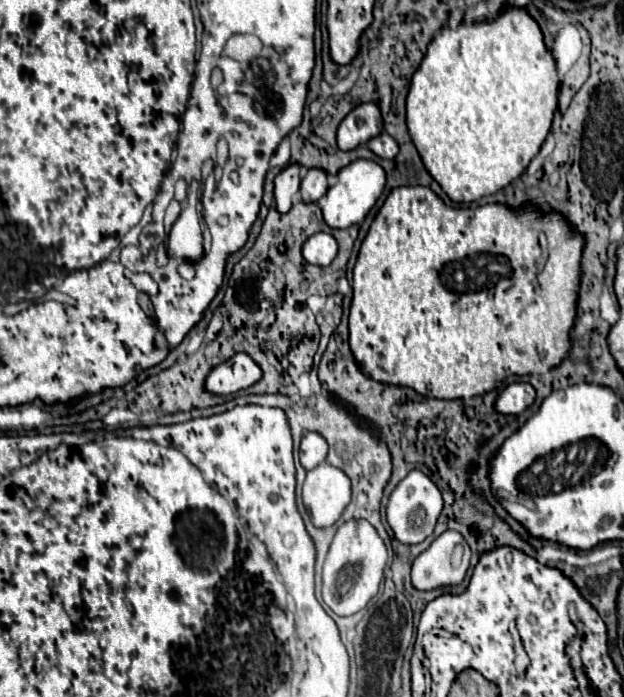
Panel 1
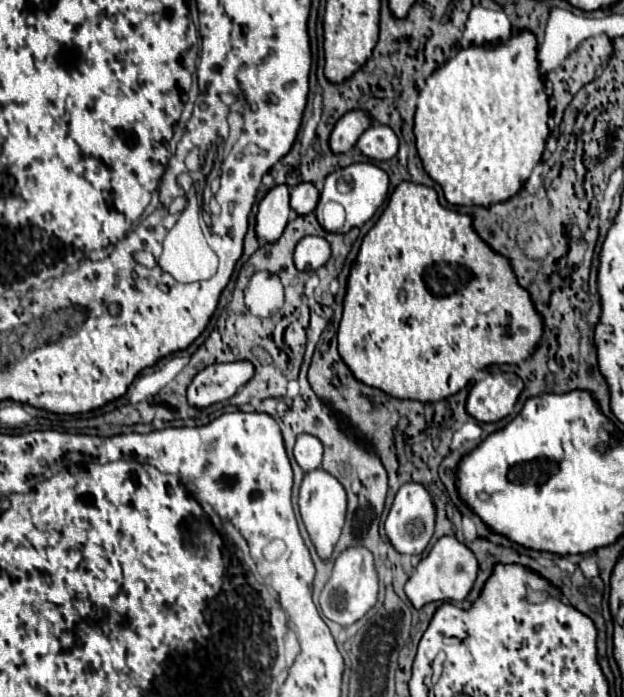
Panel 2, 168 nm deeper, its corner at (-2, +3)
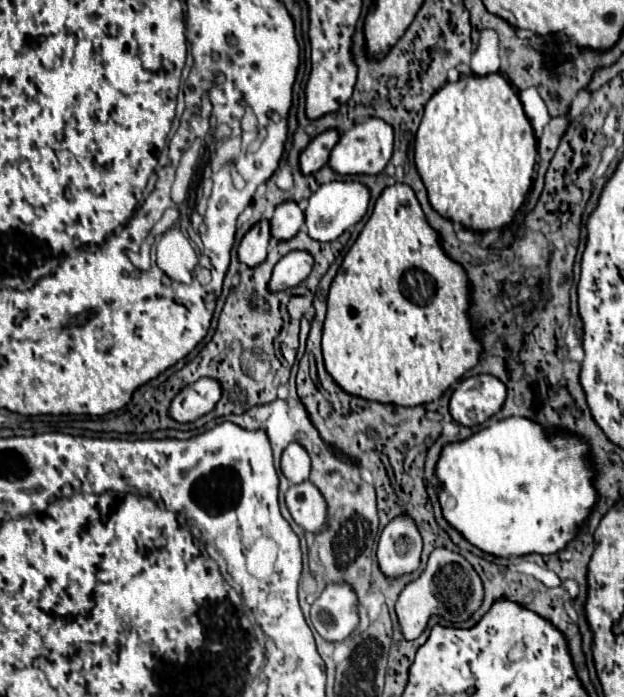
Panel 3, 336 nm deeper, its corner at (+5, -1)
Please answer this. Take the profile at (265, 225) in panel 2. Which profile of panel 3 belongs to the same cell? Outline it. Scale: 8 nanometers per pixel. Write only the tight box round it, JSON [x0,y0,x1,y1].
[237,222,271,268]

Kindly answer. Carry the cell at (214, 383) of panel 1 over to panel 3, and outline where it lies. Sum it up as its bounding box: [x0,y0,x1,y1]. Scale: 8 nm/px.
[169,378,221,424]

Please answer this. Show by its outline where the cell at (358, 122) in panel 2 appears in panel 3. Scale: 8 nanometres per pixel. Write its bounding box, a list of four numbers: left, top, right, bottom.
[299,130,339,176]

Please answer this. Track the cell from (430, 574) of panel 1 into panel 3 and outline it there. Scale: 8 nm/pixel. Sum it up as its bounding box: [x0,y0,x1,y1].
[397,548,483,640]

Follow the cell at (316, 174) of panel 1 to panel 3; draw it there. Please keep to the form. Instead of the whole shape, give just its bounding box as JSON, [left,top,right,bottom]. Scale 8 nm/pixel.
[269,202,305,242]

